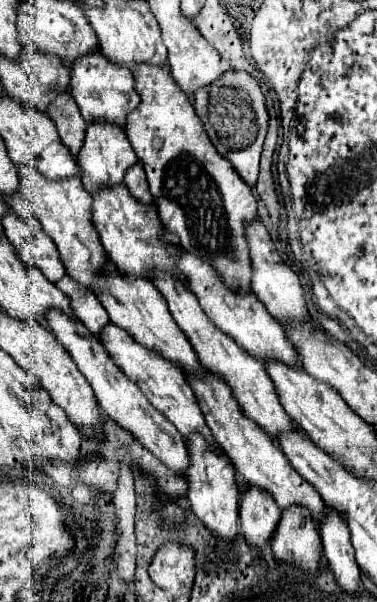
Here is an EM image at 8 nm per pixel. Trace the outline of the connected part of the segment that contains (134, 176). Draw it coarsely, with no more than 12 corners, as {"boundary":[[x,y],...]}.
{"boundary":[[140,163],[128,169],[124,185],[140,203],[152,203],[148,181]]}

